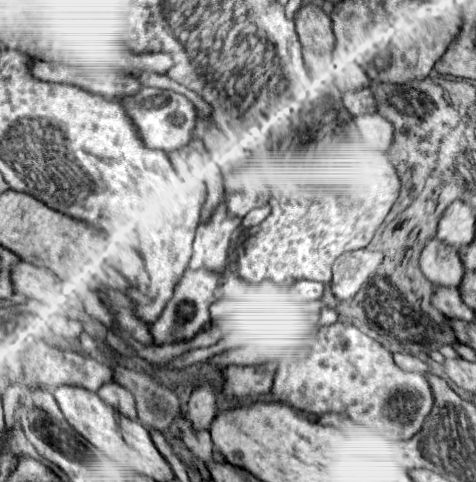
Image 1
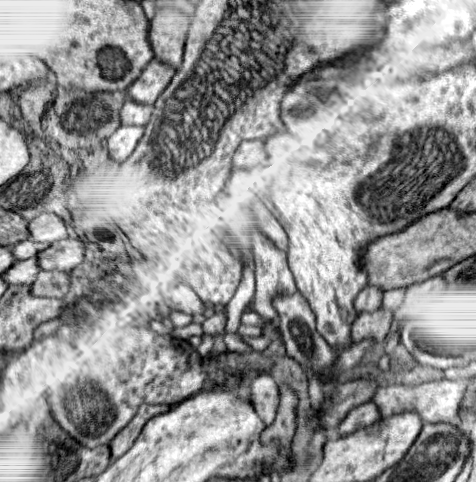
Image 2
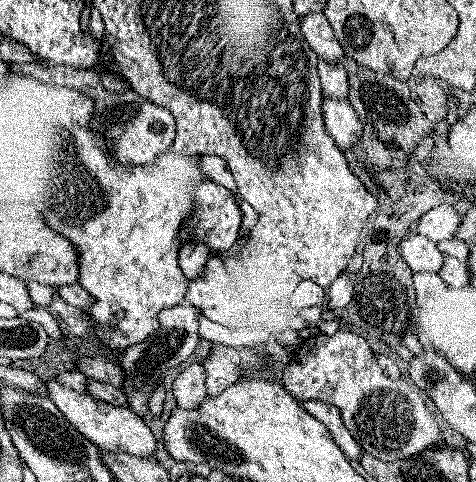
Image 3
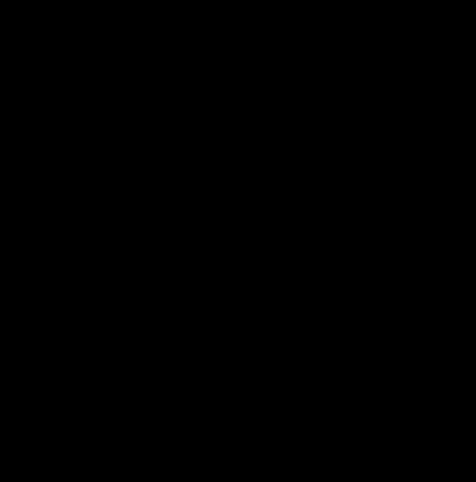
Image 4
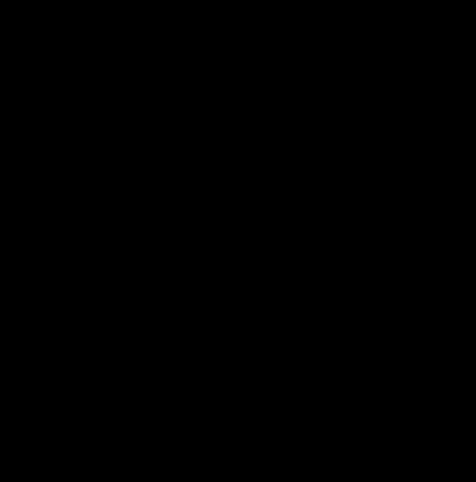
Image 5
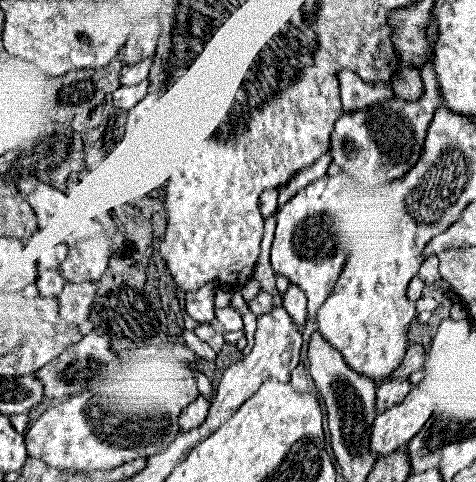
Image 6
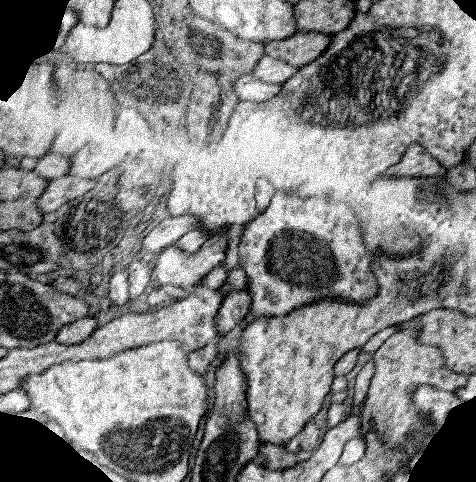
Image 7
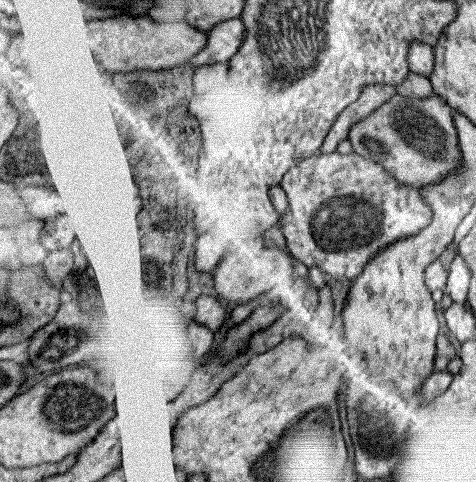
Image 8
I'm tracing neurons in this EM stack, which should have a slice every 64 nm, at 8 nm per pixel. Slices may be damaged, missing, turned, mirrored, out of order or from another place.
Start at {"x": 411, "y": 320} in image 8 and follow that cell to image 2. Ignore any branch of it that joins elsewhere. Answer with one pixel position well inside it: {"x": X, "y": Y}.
{"x": 421, "y": 145}

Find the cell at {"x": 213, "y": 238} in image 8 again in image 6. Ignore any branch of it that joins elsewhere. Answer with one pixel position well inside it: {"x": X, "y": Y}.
{"x": 200, "y": 302}

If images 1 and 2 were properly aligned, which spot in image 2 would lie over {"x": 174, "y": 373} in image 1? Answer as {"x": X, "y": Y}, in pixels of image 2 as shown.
{"x": 300, "y": 383}

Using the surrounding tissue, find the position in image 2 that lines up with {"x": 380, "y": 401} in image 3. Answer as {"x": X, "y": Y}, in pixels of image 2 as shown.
{"x": 95, "y": 393}

